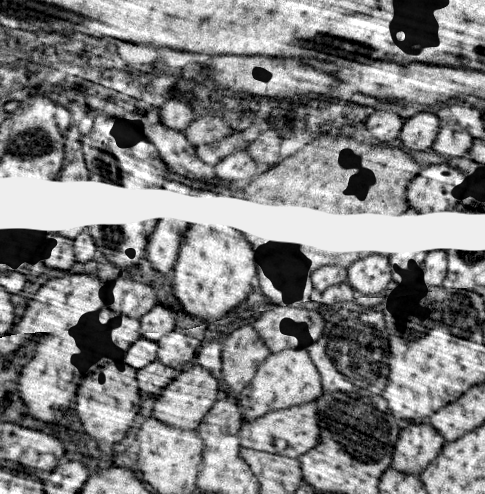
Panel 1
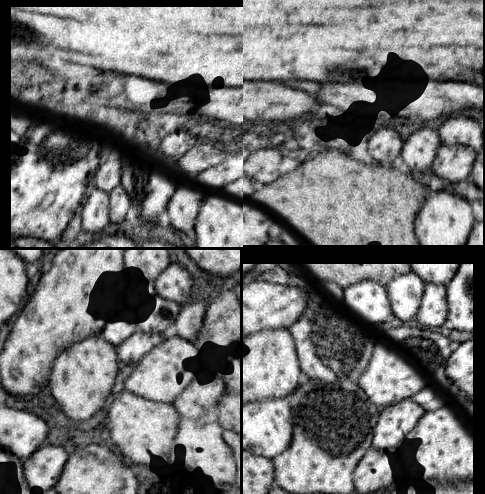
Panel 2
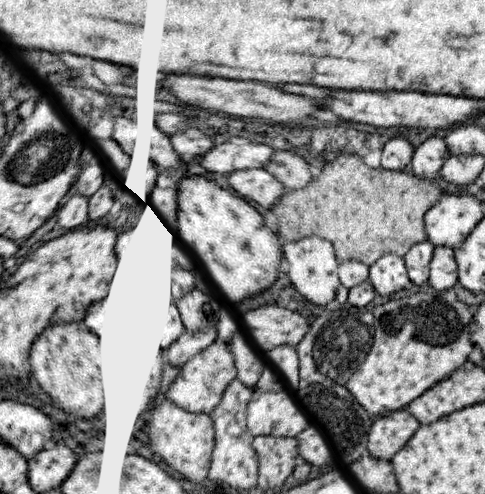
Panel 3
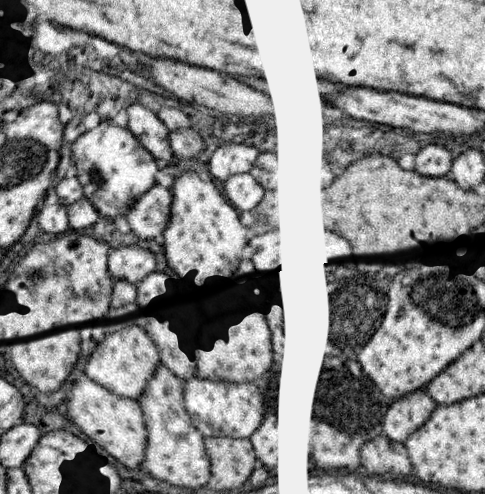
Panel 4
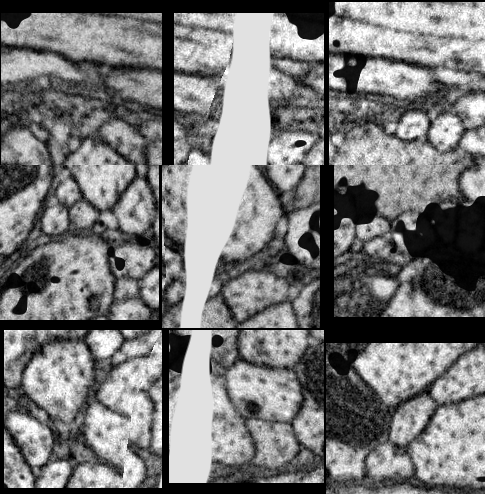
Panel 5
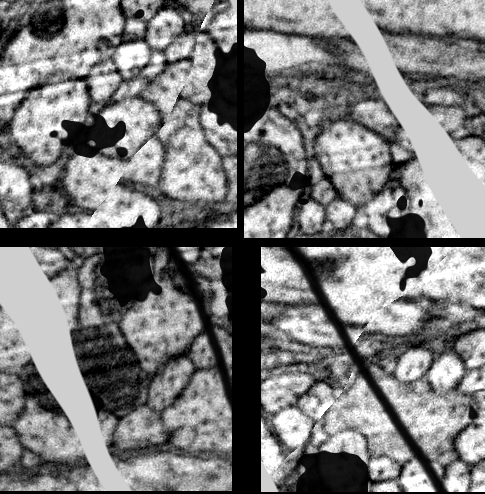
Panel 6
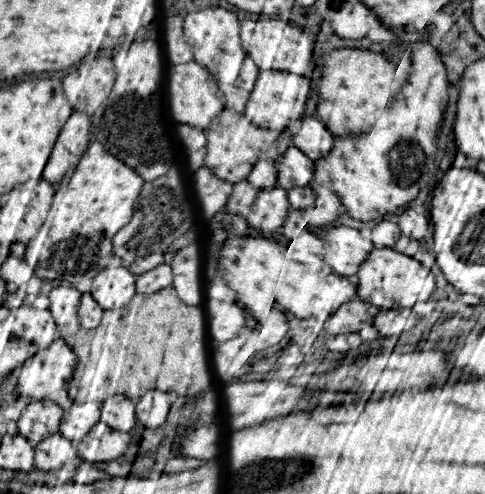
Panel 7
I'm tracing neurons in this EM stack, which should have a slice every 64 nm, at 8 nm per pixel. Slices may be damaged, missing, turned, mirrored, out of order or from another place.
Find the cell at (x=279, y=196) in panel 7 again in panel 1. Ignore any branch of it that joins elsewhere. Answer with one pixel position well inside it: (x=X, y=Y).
(x=158, y=323)

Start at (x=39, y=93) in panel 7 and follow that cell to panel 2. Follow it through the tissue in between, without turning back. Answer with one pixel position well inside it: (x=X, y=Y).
(x=455, y=439)

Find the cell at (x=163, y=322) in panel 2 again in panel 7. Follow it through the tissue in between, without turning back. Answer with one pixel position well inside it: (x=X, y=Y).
(x=296, y=167)

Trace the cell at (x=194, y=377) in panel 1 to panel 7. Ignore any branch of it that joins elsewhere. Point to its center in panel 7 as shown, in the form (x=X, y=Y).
(x=279, y=96)

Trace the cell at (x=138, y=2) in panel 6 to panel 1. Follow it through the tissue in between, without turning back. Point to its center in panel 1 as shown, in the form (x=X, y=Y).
(x=126, y=299)

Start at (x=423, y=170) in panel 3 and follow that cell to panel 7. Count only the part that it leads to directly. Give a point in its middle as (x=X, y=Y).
(x=118, y=412)

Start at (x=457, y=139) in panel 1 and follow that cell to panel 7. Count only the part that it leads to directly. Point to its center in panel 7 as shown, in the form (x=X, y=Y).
(x=77, y=419)

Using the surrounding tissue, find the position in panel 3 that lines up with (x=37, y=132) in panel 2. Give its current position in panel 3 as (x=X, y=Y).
(x=16, y=145)

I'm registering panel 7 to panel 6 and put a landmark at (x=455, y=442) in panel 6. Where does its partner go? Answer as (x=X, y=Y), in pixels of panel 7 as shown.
(x=78, y=354)

